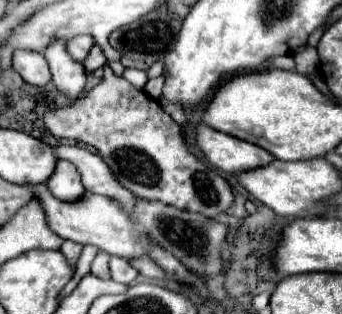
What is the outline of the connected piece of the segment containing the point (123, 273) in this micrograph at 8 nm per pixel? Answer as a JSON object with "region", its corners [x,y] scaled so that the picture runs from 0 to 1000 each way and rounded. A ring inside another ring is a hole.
{"region":[[[325,818],[325,831],[319,831],[319,850],[325,850],[325,882],[330,882],[330,895],[342,895],[342,901],[389,901],[401,882],[406,882],[406,863],[401,857],[389,857],[365,825],[354,825],[354,818]]]}

